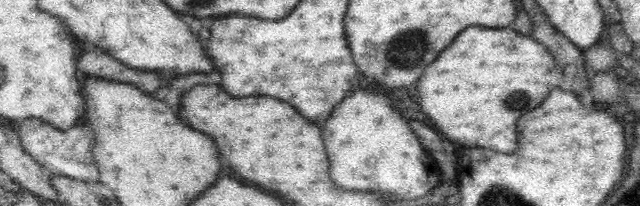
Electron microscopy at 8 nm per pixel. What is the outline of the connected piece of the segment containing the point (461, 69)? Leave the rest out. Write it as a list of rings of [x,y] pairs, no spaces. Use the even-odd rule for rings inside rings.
[[[468,27],[418,79],[422,111],[434,121],[452,143],[458,139],[466,147],[488,147],[498,153],[514,153],[518,149],[516,121],[538,107],[546,95],[562,79],[556,61],[540,43],[520,37],[508,29]],[[516,91],[516,109],[506,105],[506,97]]]

